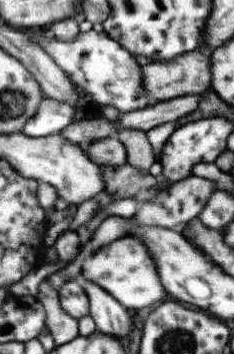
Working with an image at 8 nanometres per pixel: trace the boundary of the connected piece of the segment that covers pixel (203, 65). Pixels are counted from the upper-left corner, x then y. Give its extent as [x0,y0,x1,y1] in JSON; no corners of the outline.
[144,50,210,101]

